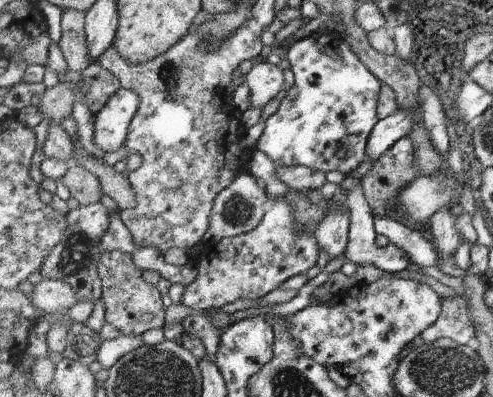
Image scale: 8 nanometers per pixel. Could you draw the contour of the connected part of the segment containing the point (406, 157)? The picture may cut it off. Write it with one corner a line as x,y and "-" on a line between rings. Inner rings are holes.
408,137
401,138
392,148
389,148
385,154
373,163
371,172
361,178
362,188
365,199
369,204
374,216
392,217
411,230
418,230
425,233
422,229
421,223
409,222
407,218
398,218
395,215
394,209
400,200
400,195
411,186
422,173
421,168
417,166
415,159
415,147

